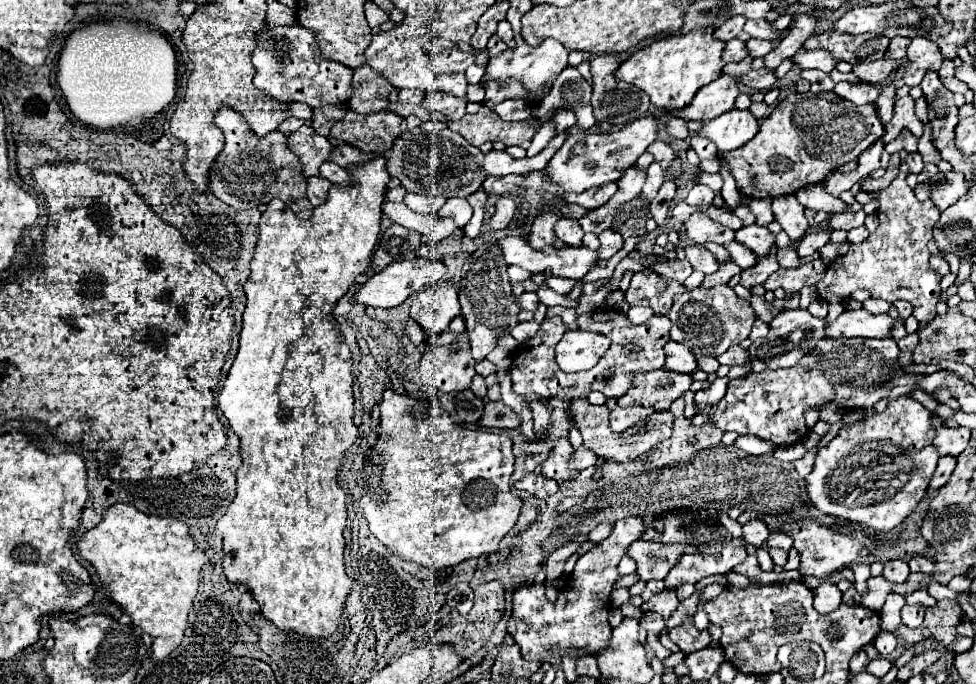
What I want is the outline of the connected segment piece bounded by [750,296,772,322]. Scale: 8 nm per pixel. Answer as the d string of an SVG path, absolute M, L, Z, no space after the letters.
M752 296L750 304L752 304L752 308L754 308L754 312L758 314L758 318L760 318L760 320L764 320L764 322L770 322L770 320L772 320L772 318L770 318L770 314L766 314L764 296Z

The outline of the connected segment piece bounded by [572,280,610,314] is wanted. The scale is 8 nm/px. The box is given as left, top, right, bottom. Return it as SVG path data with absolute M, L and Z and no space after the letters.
M598 280L598 282L588 282L582 286L582 294L578 298L578 306L572 308L576 314L584 314L590 312L594 308L598 308L604 298L608 296L610 288L608 288L608 280Z

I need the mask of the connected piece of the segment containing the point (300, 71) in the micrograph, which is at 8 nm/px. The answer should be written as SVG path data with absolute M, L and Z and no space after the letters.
M266 22L264 30L256 34L256 50L252 52L252 64L254 64L254 86L262 92L266 92L268 96L272 96L278 102L304 102L310 108L316 106L324 106L324 104L342 104L350 98L352 94L352 68L346 68L344 64L338 62L330 62L322 56L322 52L318 52L318 42L314 32L310 32L310 28L302 28L300 24L292 24L292 26L272 26Z

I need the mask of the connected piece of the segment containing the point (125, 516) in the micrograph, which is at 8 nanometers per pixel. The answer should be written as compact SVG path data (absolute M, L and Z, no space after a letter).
M114 504L104 512L102 522L78 540L78 552L86 562L94 566L96 574L100 576L104 594L112 598L122 608L122 612L126 612L132 618L134 626L142 628L146 634L152 636L152 660L164 660L182 640L186 616L198 592L200 568L208 562L190 538L188 526L172 518L148 516L132 508L130 504Z

